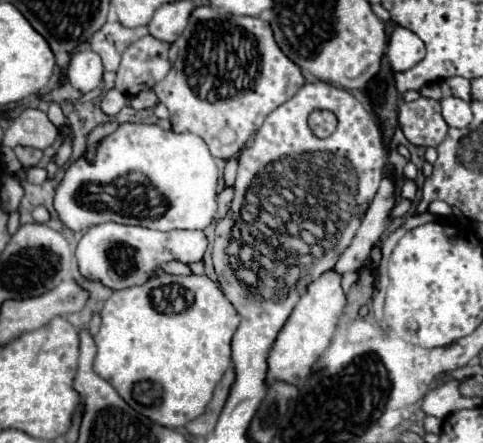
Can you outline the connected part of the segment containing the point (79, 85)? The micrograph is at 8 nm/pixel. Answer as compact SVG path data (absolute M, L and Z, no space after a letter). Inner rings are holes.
M85 49L73 55L69 67L69 83L75 89L79 89L81 93L93 91L101 83L101 77L103 77L103 63L95 51Z

